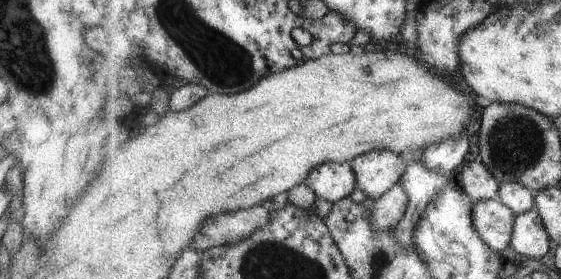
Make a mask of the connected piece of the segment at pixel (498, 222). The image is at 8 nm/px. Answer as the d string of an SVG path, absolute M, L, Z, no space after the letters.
M493 198L475 201L471 216L489 248L499 252L511 245L517 215L507 204Z

